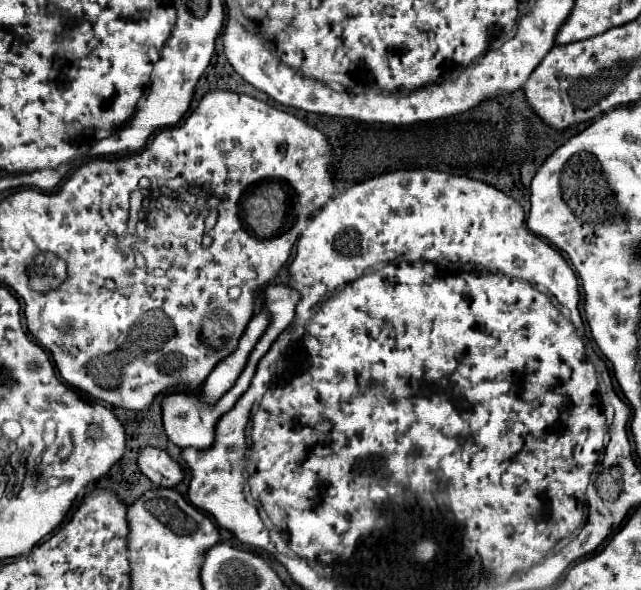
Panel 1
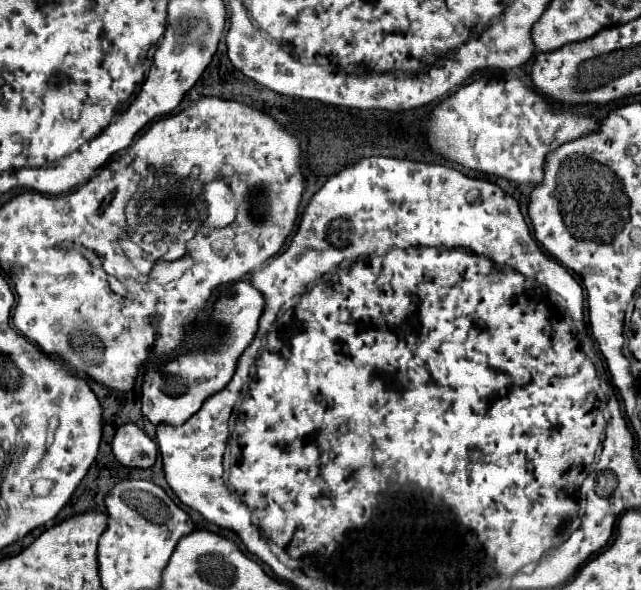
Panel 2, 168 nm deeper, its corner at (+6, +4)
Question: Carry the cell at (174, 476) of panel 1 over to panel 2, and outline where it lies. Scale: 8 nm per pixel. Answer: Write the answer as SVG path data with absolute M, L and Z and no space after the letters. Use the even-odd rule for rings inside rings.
M124 423L116 429L116 435L110 443L114 457L124 467L140 467L148 469L156 461L156 443L136 425L136 423Z

